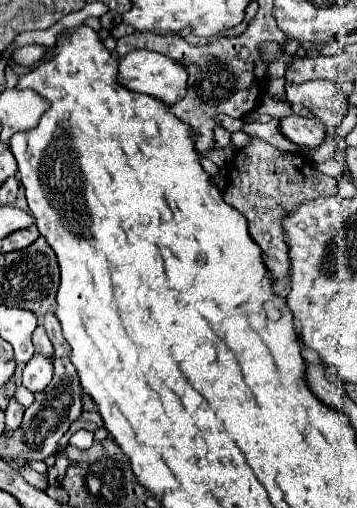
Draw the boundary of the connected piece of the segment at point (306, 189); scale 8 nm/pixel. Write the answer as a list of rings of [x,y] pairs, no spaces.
[[[252,137],[250,145],[236,153],[236,157],[228,163],[226,169],[230,169],[230,183],[224,191],[224,201],[246,217],[248,233],[252,241],[260,247],[262,259],[272,277],[276,279],[274,281],[286,285],[290,279],[290,265],[284,233],[280,231],[280,217],[292,213],[298,203],[306,199],[314,199],[320,195],[336,195],[336,179],[314,171],[304,157],[284,153],[256,137]]]

